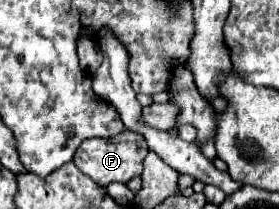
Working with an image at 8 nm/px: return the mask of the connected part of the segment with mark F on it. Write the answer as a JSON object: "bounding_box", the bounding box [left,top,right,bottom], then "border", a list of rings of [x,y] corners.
{"bounding_box":[74,130,148,186],"border":[[[124,130],[118,136],[108,138],[108,140],[102,140],[102,138],[84,140],[82,146],[74,154],[74,164],[78,166],[78,170],[82,170],[86,176],[90,176],[100,186],[108,186],[112,182],[126,184],[134,176],[142,174],[142,162],[146,158],[146,154],[148,154],[146,140],[140,134]]]}

